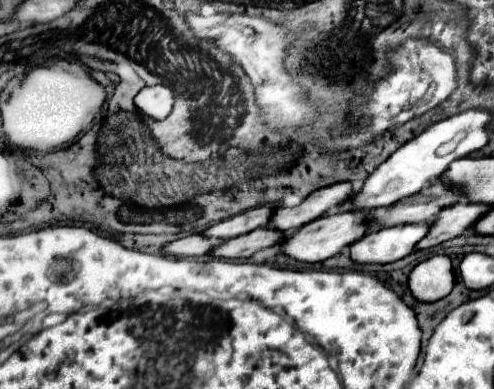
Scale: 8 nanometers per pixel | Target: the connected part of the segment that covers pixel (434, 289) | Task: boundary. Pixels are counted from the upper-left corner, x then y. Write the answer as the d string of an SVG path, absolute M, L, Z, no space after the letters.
M433 256L419 262L409 274L409 290L419 302L437 302L445 298L455 284L453 266L447 256Z

